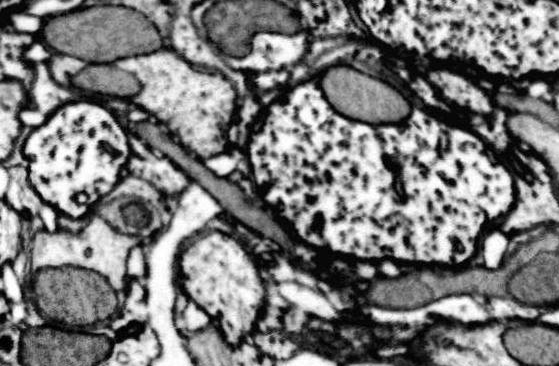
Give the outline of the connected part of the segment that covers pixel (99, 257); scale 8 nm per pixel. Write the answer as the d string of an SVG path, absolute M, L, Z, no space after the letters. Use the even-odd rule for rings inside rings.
M94 219L90 221L80 233L68 233L68 231L38 231L34 235L31 249L31 271L38 272L46 267L80 267L80 269L90 269L106 277L110 287L114 291L126 291L128 289L128 277L126 277L126 259L132 247L140 245L142 239L136 235L126 235L118 233L112 229L106 221Z

